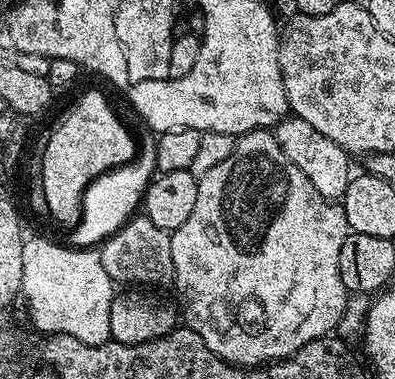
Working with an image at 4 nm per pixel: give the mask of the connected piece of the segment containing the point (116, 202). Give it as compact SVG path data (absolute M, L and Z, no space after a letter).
M143 129L139 135L139 149L135 158L123 167L102 174L91 182L83 194L82 218L72 229L70 243L77 248L91 248L109 238L132 217L142 203L147 186L156 173L156 133Z

